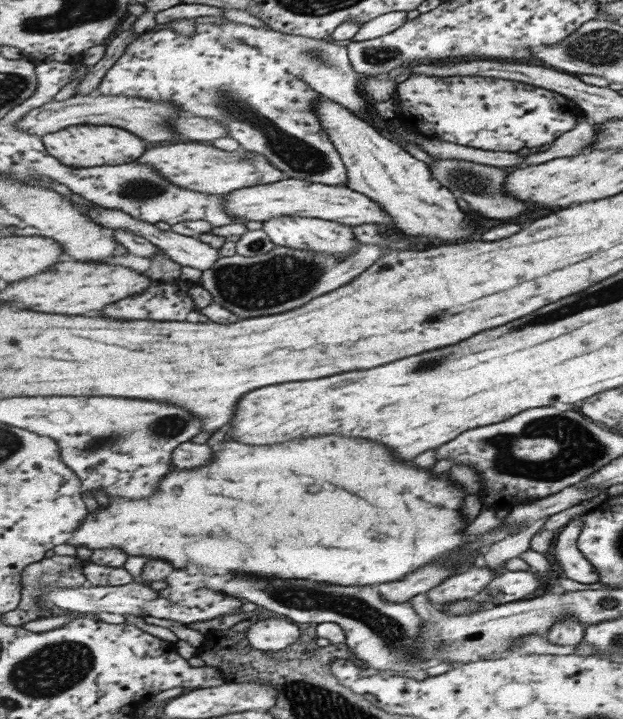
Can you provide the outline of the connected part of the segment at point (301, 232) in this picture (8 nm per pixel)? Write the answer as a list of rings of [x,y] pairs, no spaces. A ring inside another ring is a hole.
[[[275,217],[270,221],[265,221],[262,229],[267,232],[276,245],[313,250],[323,254],[341,256],[345,253],[356,253],[359,245],[361,245],[361,241],[357,240],[357,236],[353,232],[354,227],[322,218]]]

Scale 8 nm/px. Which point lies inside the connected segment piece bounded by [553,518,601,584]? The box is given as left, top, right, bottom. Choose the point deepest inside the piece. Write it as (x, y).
(577, 568)

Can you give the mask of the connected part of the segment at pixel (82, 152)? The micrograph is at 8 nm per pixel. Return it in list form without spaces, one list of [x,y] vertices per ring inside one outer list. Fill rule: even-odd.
[[[75,125],[69,126],[43,137],[49,154],[60,160],[67,166],[77,168],[89,168],[103,165],[120,165],[121,162],[135,162],[141,158],[147,148],[147,142],[132,131],[124,127],[103,125]]]

